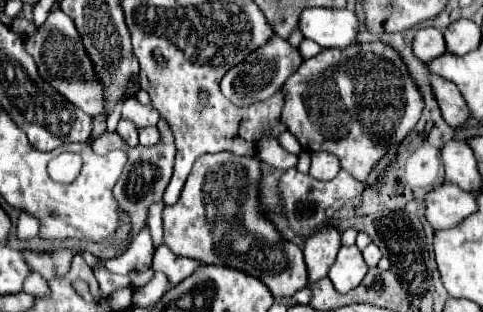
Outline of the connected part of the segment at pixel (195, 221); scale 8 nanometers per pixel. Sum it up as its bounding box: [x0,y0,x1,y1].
[162,151,308,295]

